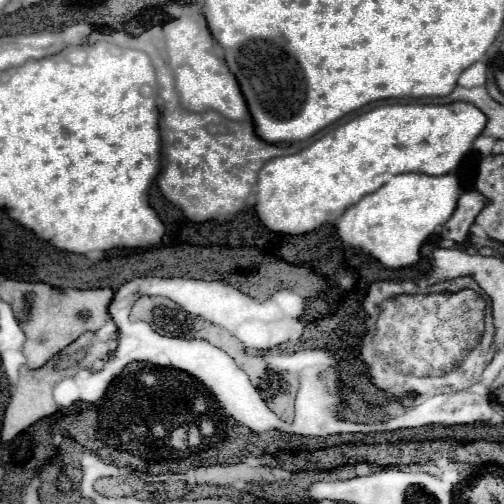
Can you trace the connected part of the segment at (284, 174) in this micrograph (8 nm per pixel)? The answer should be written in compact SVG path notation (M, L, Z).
M468 102L454 104L386 104L372 108L358 118L336 126L332 132L324 134L320 140L310 144L308 148L268 160L258 174L258 194L256 194L256 216L258 220L272 232L278 234L306 234L322 224L326 224L332 216L342 214L346 208L356 204L362 196L372 194L380 186L388 182L390 176L396 174L428 174L442 176L458 168L462 158L470 152L472 142L480 136L486 126L486 116Z

